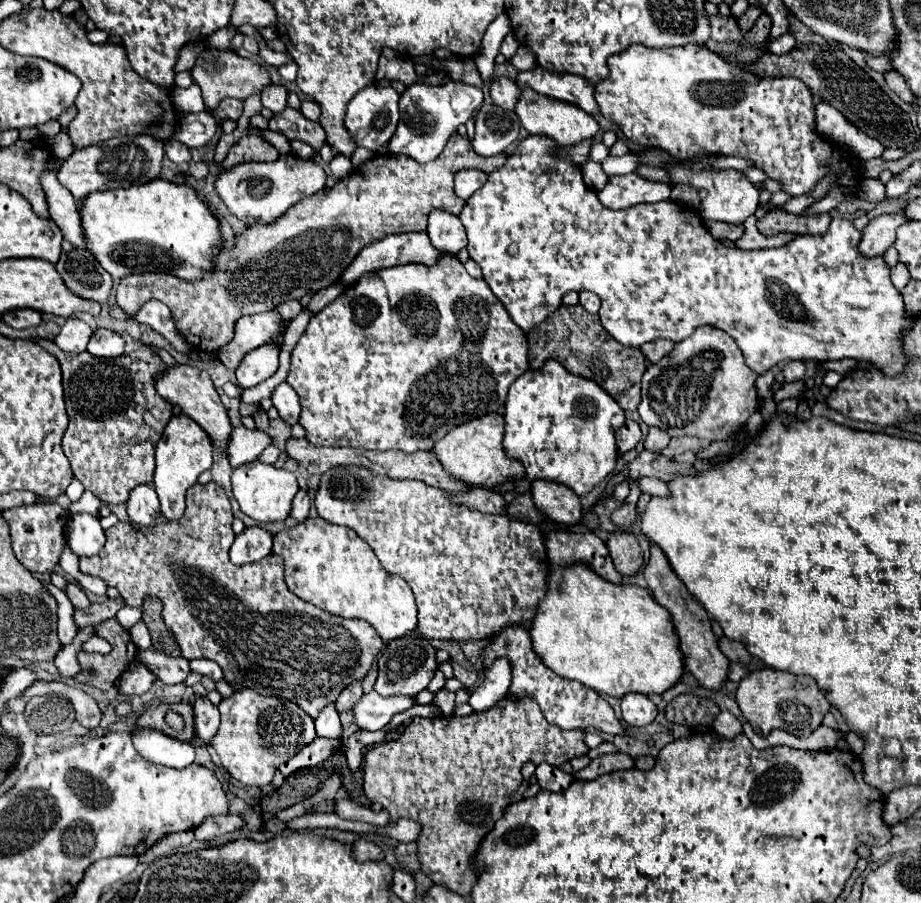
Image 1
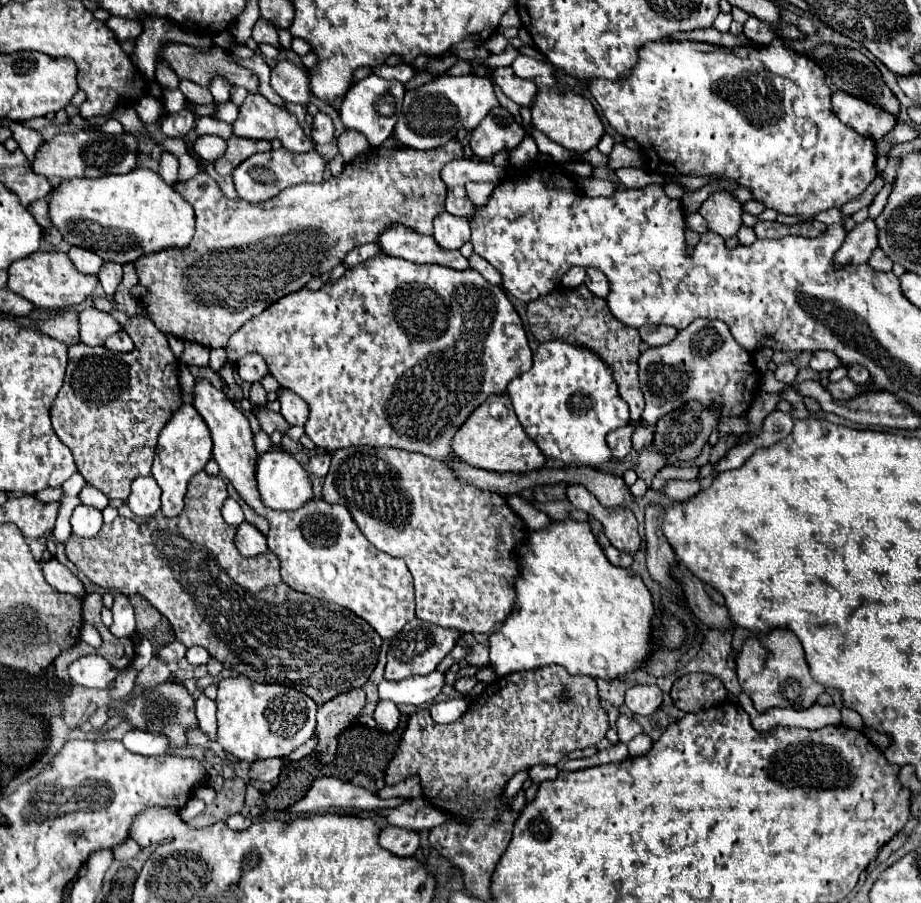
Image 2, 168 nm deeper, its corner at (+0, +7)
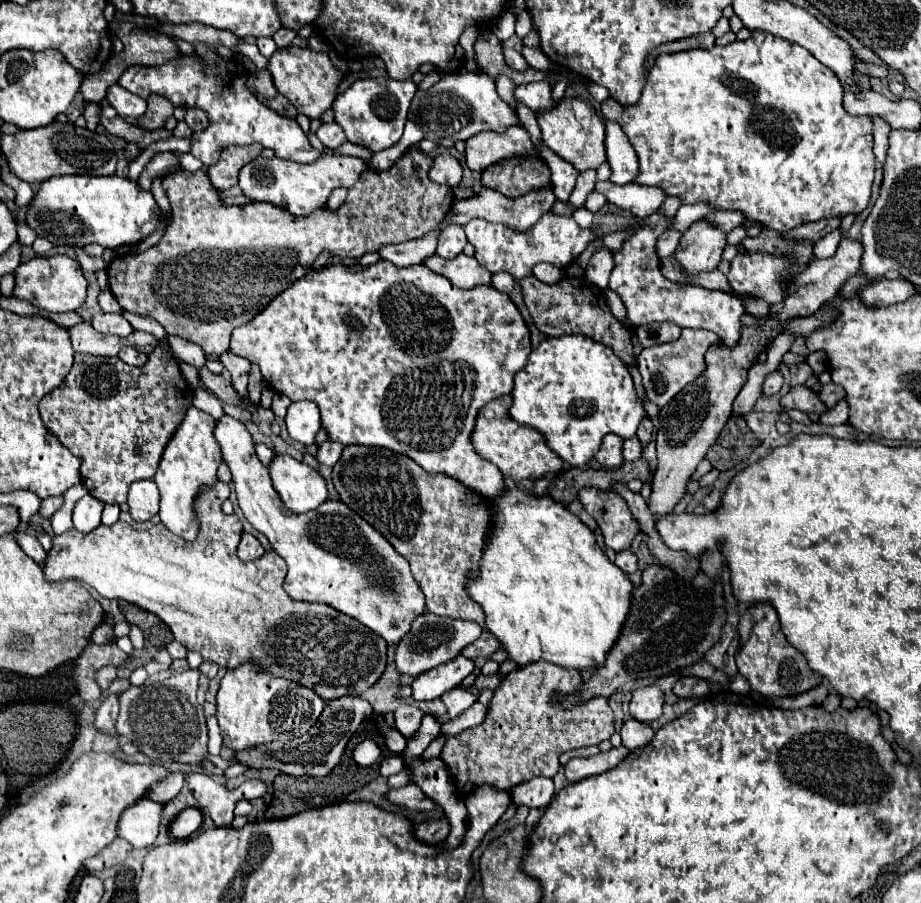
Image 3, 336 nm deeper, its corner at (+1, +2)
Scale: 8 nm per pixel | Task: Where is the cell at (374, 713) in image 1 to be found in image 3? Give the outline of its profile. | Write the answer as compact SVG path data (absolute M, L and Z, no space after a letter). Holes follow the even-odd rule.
M456 657L452 663L444 663L440 667L434 667L432 671L426 671L424 675L418 675L410 687L412 687L412 699L414 701L434 701L440 699L450 689L458 687L466 675L474 671L474 661Z

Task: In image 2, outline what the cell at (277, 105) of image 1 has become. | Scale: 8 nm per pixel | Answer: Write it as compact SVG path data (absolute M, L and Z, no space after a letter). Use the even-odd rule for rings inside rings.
M279 60L271 70L271 88L285 100L293 104L307 104L313 96L309 90L309 70L301 64L289 60Z

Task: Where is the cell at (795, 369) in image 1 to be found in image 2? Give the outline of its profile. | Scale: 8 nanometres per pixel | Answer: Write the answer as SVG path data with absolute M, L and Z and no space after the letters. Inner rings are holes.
M783 362L783 364L777 366L777 370L775 370L773 374L775 374L775 378L777 378L779 382L783 382L783 384L793 384L793 380L795 380L795 376L797 376L797 366L795 366L793 362Z

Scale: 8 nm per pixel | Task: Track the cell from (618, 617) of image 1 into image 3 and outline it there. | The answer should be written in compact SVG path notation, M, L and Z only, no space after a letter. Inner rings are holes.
M504 489L504 495L500 499L496 499L496 531L492 533L492 539L488 539L488 545L484 549L478 579L470 579L470 583L468 583L468 595L482 605L482 609L486 613L486 627L500 641L500 647L508 653L508 659L514 661L518 667L524 667L524 665L530 665L536 661L550 661L558 667L576 669L576 671L584 671L584 669L594 671L594 669L602 667L606 663L606 655L616 645L616 641L622 633L622 625L630 613L632 591L634 591L634 585L626 577L626 573L622 573L606 557L606 553L596 545L594 533L576 515L572 515L562 503L556 503L550 497L534 497L520 489Z

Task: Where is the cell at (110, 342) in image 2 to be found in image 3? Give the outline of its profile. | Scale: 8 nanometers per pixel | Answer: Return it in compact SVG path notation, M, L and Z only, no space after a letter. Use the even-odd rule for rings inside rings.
M124 347L120 353L118 353L118 357L124 361L124 363L128 363L128 365L136 365L136 367L140 367L140 365L144 365L146 363L146 355L142 353L142 351L136 351L134 347Z

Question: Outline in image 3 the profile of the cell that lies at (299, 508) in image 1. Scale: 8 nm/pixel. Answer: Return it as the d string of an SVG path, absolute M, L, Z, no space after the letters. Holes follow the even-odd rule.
M324 441L324 443L318 447L316 459L318 459L320 465L334 467L336 461L340 459L340 455L342 455L342 449L344 449L344 447L340 447L340 443L328 443L328 441Z

